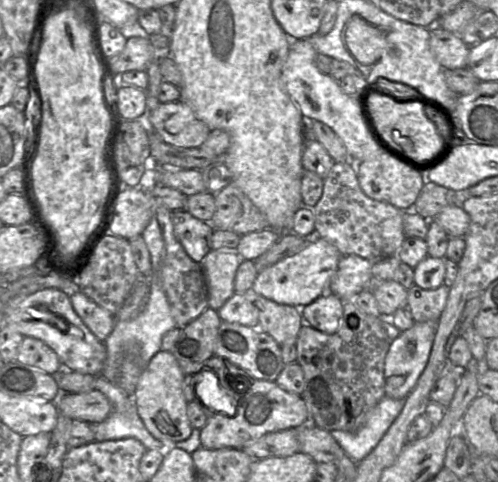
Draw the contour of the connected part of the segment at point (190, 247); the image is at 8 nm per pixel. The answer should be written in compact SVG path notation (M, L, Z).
M186 210L172 211L171 221L174 235L187 255L196 263L201 263L211 250L213 226L193 217Z

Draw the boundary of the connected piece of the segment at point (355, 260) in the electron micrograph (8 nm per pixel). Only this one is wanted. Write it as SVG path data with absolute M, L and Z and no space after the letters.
M358 255L342 256L329 292L348 301L364 289L371 288L374 284L372 265L372 261Z

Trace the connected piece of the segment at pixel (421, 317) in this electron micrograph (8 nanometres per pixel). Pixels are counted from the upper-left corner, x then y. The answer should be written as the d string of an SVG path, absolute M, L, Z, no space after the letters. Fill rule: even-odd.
M442 284L433 290L413 285L408 289L407 307L415 322L438 322L448 299L449 287Z

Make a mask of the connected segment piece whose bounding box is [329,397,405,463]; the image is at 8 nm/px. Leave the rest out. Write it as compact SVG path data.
M383 397L366 414L365 423L355 432L329 431L345 453L355 462L363 460L380 442L401 413L405 399Z

